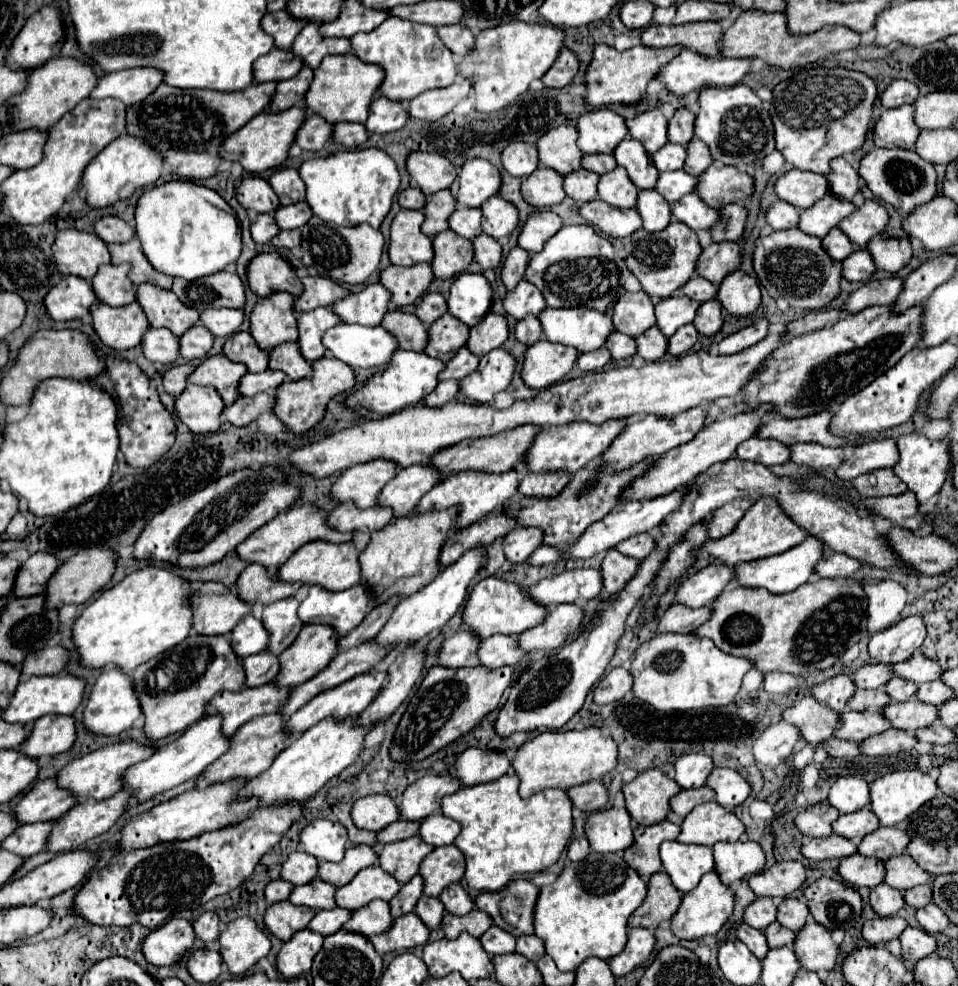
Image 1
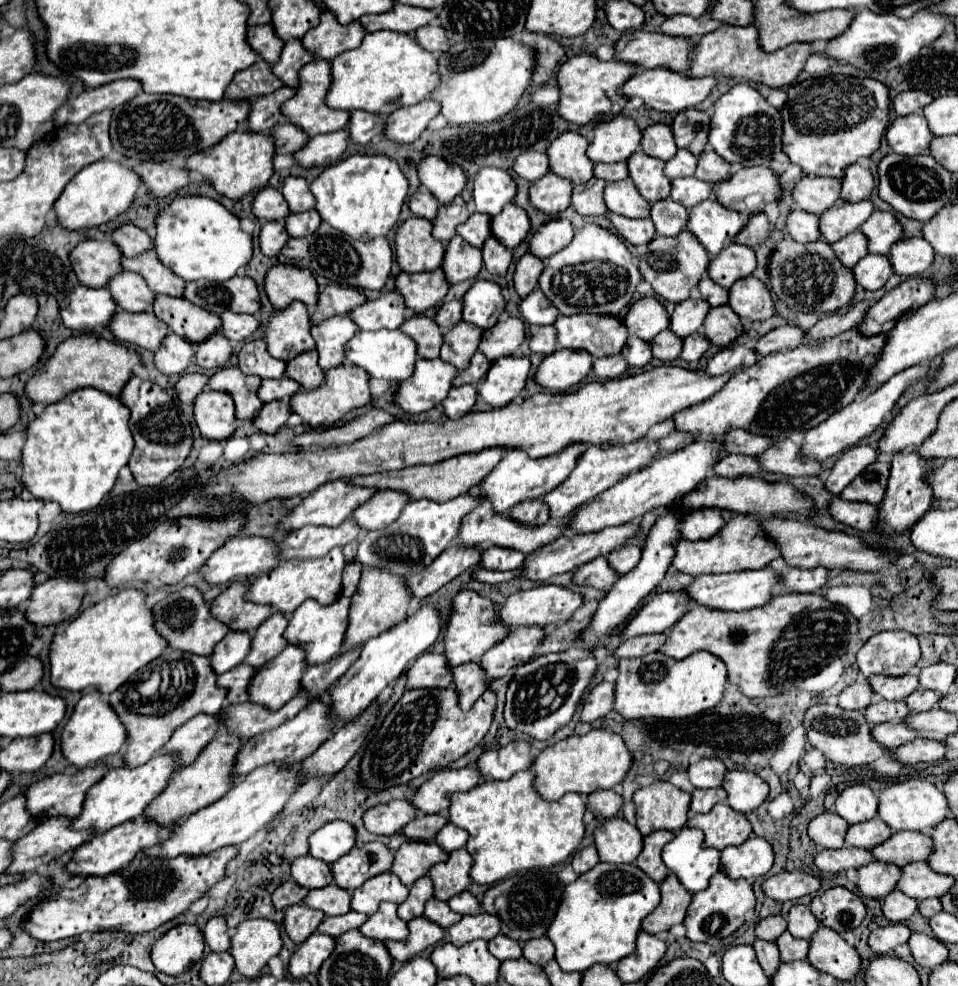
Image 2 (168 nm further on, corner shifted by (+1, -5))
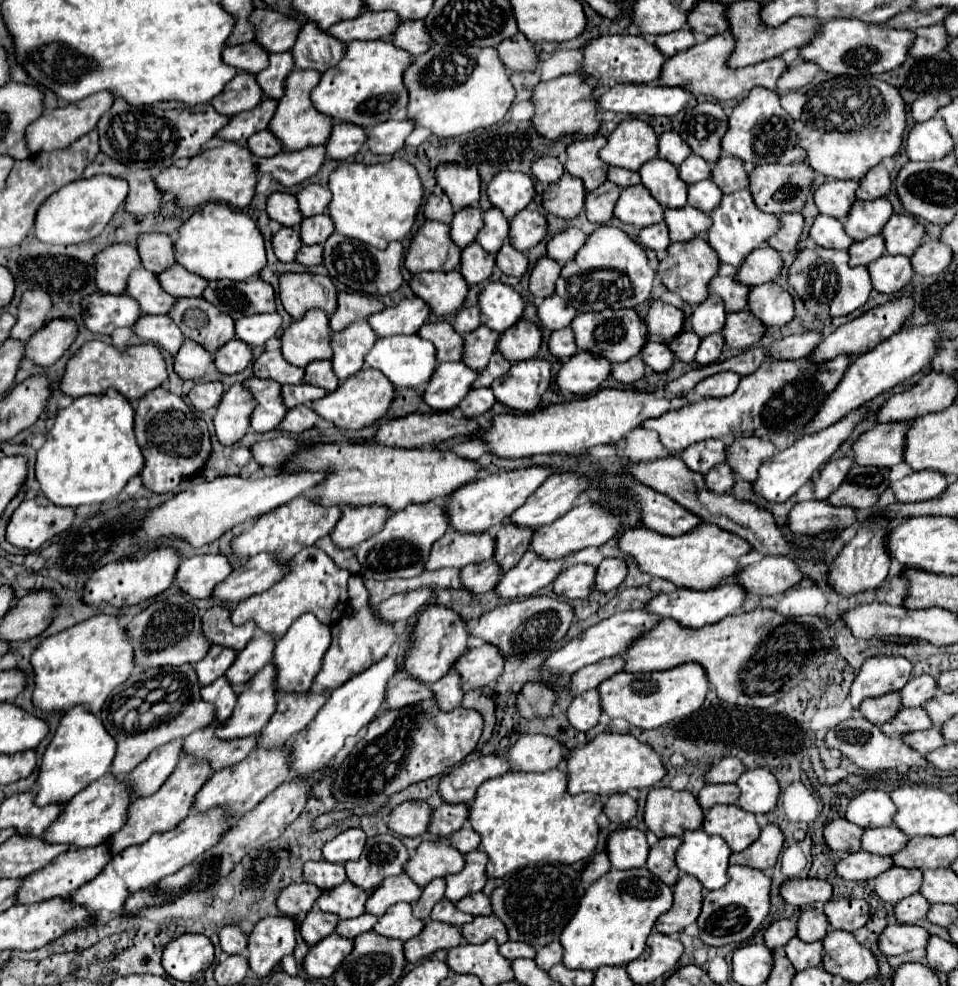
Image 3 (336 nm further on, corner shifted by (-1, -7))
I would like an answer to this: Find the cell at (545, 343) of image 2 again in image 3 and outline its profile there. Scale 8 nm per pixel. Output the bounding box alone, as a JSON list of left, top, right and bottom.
[548,327,578,361]

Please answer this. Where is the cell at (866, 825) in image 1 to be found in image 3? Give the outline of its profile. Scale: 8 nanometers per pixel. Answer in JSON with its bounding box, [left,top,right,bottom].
[862,827,908,855]

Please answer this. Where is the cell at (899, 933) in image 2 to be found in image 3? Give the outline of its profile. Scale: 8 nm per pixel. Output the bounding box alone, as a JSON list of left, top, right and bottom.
[878,925,928,957]

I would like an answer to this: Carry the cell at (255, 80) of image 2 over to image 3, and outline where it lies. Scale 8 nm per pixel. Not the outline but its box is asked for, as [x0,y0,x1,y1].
[210,71,264,115]

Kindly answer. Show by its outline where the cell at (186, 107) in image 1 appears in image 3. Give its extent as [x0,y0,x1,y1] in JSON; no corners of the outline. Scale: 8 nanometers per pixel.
[98,99,230,169]

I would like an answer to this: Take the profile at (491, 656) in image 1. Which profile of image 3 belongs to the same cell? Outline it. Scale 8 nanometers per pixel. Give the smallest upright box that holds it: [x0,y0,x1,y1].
[430,671,464,711]

